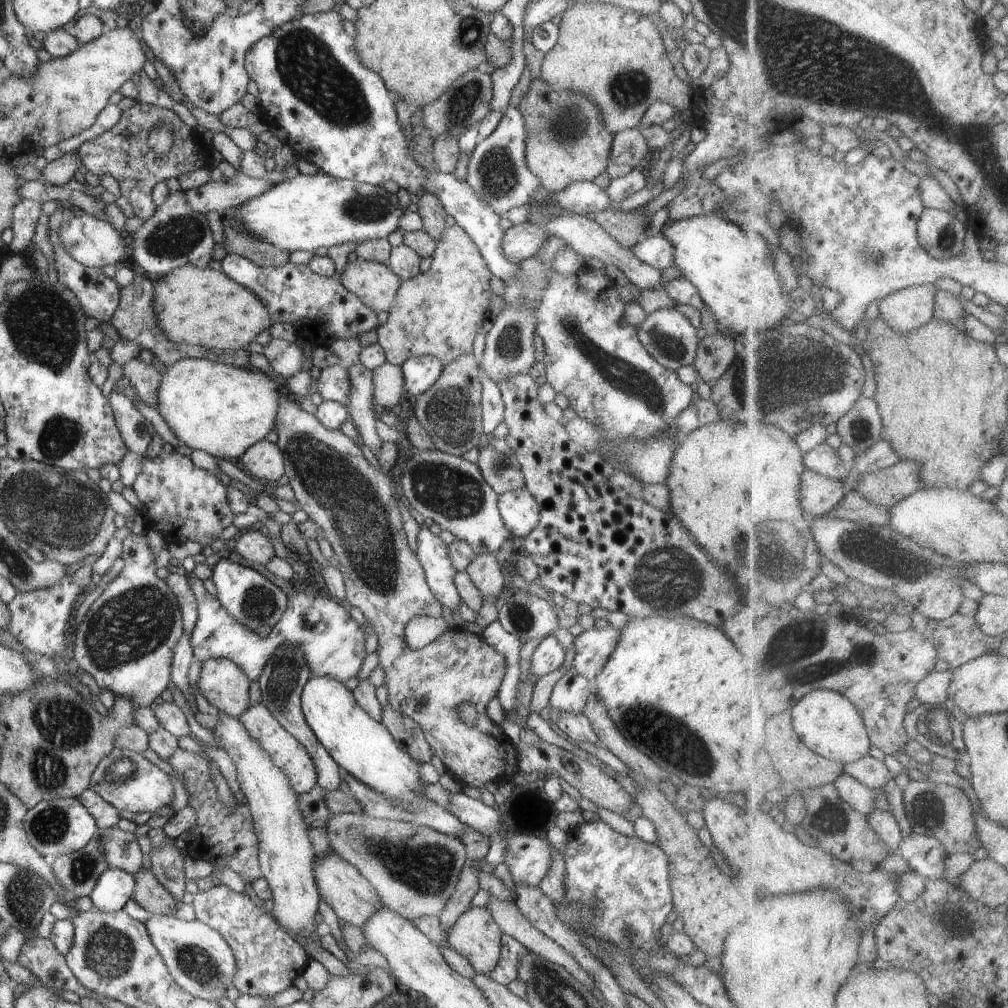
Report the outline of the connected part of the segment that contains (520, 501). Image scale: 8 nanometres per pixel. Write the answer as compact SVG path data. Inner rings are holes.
M527 489L501 494L497 505L503 523L514 538L525 537L539 523L541 516L538 503Z

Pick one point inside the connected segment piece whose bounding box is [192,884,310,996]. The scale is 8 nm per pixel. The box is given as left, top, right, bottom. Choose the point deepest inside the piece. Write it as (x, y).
(268, 958)

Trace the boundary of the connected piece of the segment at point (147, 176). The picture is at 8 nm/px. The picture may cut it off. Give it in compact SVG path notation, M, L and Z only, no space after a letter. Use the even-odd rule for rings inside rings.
M139 102L125 110L112 128L78 146L77 152L87 171L90 170L99 178L103 174L108 174L119 182L121 196L132 201L135 216L144 221L156 210L152 201L152 189L158 182L166 182L168 178L179 179L183 174L200 168L209 168L211 155L210 146L198 138L194 128L186 125L174 109ZM160 121L166 123L173 132L172 146L161 157L147 145L145 139L149 130Z

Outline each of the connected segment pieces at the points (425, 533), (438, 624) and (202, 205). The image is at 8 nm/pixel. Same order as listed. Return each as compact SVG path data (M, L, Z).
M426 526L420 528L417 536L418 560L422 563L425 579L441 606L458 610L462 602L454 576L457 570L449 557L449 547Z
M414 617L405 626L406 644L417 651L434 642L440 635L450 633L448 622L439 617Z
M240 171L226 182L208 181L198 188L184 191L185 203L194 212L203 215L214 211L223 214L226 209L236 208L276 184L268 178L255 179Z

